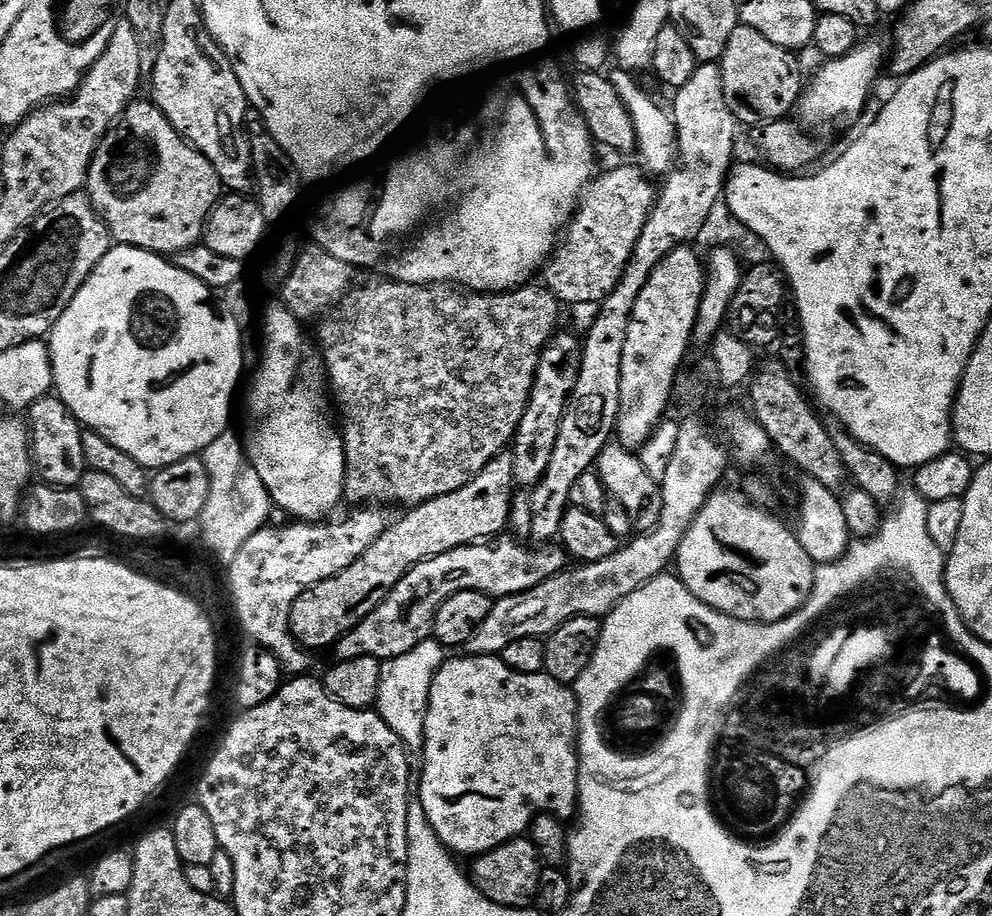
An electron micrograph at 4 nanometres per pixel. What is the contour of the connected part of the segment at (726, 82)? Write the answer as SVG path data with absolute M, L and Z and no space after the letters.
M738 26L726 42L723 58L718 62L724 87L726 106L741 125L759 126L773 120L783 120L788 111L799 105L802 95L802 77L796 57L782 46L774 46L770 38L762 38L758 30Z

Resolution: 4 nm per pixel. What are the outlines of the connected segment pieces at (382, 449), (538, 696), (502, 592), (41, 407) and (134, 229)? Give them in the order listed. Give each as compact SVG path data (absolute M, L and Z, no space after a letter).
M315 242L301 247L296 265L282 286L283 307L296 315L301 325L314 337L318 351L324 357L326 380L330 385L334 404L340 407L338 424L344 438L344 500L352 506L388 506L384 504L425 504L439 496L462 490L478 474L482 474L495 456L501 455L516 439L516 431L522 422L522 414L530 402L538 364L544 348L557 335L562 305L553 292L543 287L525 286L507 294L481 294L461 290L455 286L417 286L390 280L387 276L356 264L334 258L326 249Z
M456 654L445 659L444 665L434 674L434 682L430 686L430 702L426 714L426 730L424 731L424 768L418 773L420 781L419 803L426 810L426 818L430 818L430 826L434 826L434 834L449 852L457 857L475 858L486 855L490 850L502 846L506 842L523 837L532 827L536 816L557 816L559 820L568 822L575 817L580 803L580 758L578 755L578 699L575 691L567 684L559 684L550 678L547 672L538 674L518 674L510 670L499 656L470 656Z
M516 538L504 539L497 539L495 543L467 544L411 568L402 578L402 582L394 586L391 594L369 616L362 618L362 622L358 622L354 630L336 641L335 659L341 661L350 658L374 658L383 662L398 658L398 654L414 650L418 642L432 636L436 615L446 598L454 598L454 594L466 590L481 592L493 598L517 596L565 571L566 553L563 547L539 548L529 546Z
M49 394L35 400L26 410L26 427L35 475L43 483L53 484L56 488L77 487L84 473L89 471L86 454L82 450L84 432L59 396Z
M137 98L125 105L120 119L100 140L87 168L86 199L104 223L108 235L117 245L141 248L165 258L187 248L195 248L202 236L203 222L217 201L212 191L218 188L216 171L207 158L179 136L156 105Z

